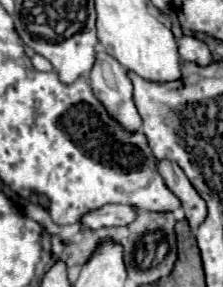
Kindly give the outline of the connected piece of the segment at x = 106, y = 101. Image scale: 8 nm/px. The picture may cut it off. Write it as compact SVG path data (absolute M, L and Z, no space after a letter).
M104 51L96 53L96 61L90 71L90 85L94 89L94 95L102 101L102 105L106 105L108 113L116 121L120 121L130 131L140 129L142 119L134 109L130 79L114 57Z

